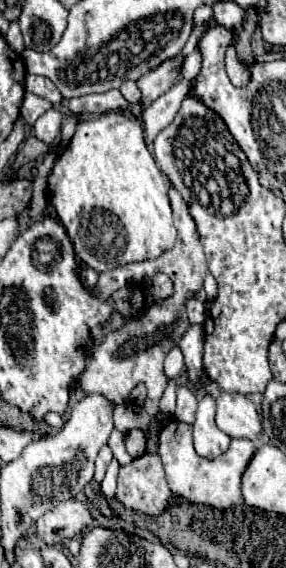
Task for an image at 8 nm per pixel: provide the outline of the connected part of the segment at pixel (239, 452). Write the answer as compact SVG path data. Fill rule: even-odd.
M171 419L159 433L157 453L163 461L169 489L175 495L181 495L193 503L207 503L217 509L229 509L241 501L241 477L243 477L243 471L247 469L247 463L251 461L255 449L257 449L255 441L231 439L229 449L223 455L219 455L217 459L199 457L197 451L193 449L191 425Z

